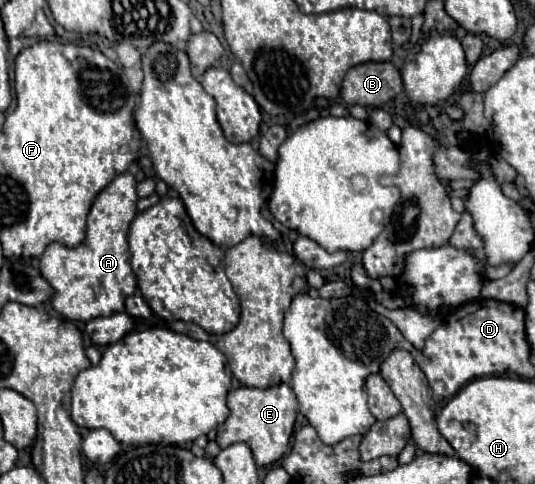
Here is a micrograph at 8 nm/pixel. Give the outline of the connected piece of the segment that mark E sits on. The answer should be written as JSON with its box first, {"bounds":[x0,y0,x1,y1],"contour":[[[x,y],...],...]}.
{"bounds":[217,383,297,467],"contour":[[[279,383],[279,385],[267,387],[267,389],[237,387],[237,389],[229,391],[227,405],[231,409],[231,415],[217,429],[217,443],[221,449],[225,449],[233,443],[245,441],[251,447],[253,457],[259,467],[275,463],[285,455],[291,433],[293,433],[293,423],[297,417],[297,397],[287,383]]]}

